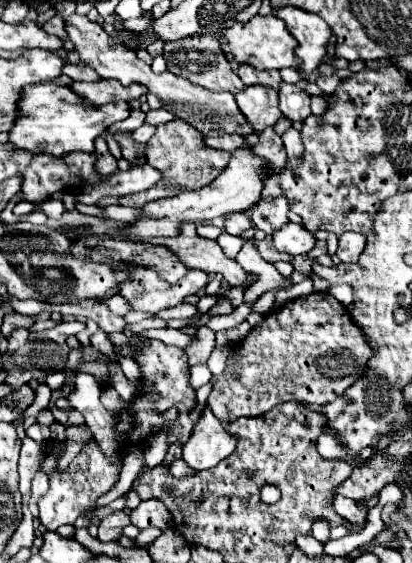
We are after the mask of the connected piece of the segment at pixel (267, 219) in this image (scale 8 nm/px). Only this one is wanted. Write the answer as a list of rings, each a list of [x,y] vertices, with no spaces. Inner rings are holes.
[[[269,197],[269,199],[261,199],[251,213],[251,221],[257,229],[265,231],[267,235],[273,235],[275,231],[279,231],[285,223],[289,223],[287,219],[287,199],[285,197]]]

